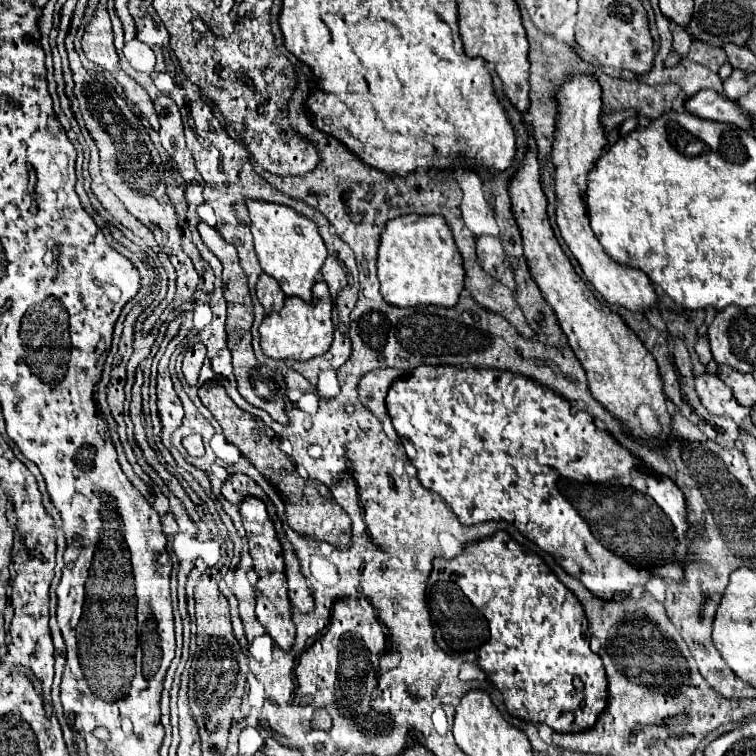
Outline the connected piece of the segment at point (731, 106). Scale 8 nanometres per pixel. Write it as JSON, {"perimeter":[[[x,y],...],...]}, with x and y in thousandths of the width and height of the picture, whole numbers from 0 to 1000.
{"perimeter":[[[940,118],[922,120],[919,126],[914,126],[911,131],[903,134],[903,142],[909,149],[914,149],[925,157],[967,163],[980,171],[993,171],[993,157],[983,147],[978,147],[970,134],[964,134],[962,128],[956,128]]]}

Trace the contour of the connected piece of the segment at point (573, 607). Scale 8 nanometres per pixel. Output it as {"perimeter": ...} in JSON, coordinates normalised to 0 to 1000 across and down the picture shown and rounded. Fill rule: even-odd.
{"perimeter":[[[671,702],[618,718],[599,739],[575,739],[565,766],[565,803],[578,853],[597,869],[628,877],[665,917],[679,948],[721,956],[737,970],[779,964],[803,933],[803,896],[790,864],[779,858],[776,819],[766,792],[734,763],[721,742],[689,724]]]}

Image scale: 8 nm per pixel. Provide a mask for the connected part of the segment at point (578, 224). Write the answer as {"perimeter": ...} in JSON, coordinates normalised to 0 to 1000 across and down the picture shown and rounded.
{"perimeter":[[[758,99],[753,110],[739,115],[739,155],[737,173],[731,189],[731,216],[737,221],[734,253],[737,253],[737,298],[742,313],[753,324],[755,335],[766,345],[779,374],[792,385],[803,403],[816,403],[832,411],[851,411],[851,417],[869,406],[869,388],[851,358],[821,353],[800,337],[795,321],[779,298],[779,284],[774,274],[774,253],[776,253],[776,231],[782,229],[782,218],[790,216],[798,194],[803,192],[798,165],[792,160],[795,152],[795,115],[779,99]]]}

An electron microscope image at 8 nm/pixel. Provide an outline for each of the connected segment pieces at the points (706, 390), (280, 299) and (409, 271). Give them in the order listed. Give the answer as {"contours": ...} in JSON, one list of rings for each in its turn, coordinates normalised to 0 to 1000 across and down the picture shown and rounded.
{"contours":[[[[938,493],[919,499],[919,517],[927,533],[933,536],[933,541],[943,549],[956,549],[959,546],[956,533],[962,533],[970,525],[967,515],[954,501],[948,501],[948,496]]],[[[345,364],[343,372],[340,372],[340,380],[337,380],[337,388],[340,388],[340,396],[343,401],[348,403],[351,414],[364,414],[374,406],[377,401],[377,388],[372,385],[369,374],[364,374],[364,369],[358,364]]],[[[533,284],[517,290],[501,316],[499,364],[504,393],[525,406],[557,401],[597,406],[612,382],[612,351],[597,303],[583,284]]]]}

